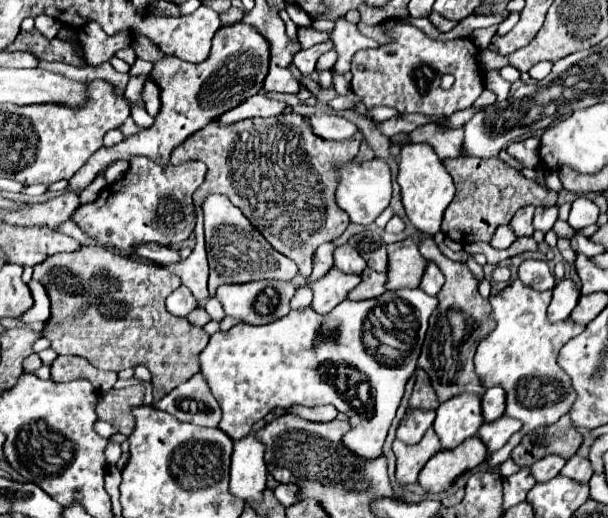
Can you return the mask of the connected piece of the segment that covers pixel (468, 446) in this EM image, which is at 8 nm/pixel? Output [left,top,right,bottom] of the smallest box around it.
[418,436,488,492]

